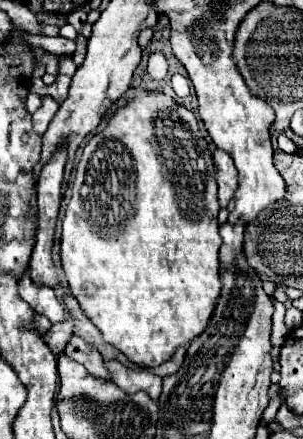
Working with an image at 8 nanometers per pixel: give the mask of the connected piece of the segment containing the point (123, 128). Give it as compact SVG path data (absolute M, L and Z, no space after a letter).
M139 93L133 101L129 101L123 109L111 117L103 133L93 135L93 139L85 145L81 161L77 165L73 195L65 209L63 217L63 237L61 237L61 267L65 271L69 291L79 301L81 311L89 317L89 321L103 333L103 339L117 347L131 363L149 369L159 367L169 361L179 345L189 345L199 333L207 327L211 313L217 305L217 297L221 293L221 275L219 275L219 199L217 199L217 181L215 181L215 165L211 159L209 143L201 131L201 125L193 111L177 105L165 93Z

